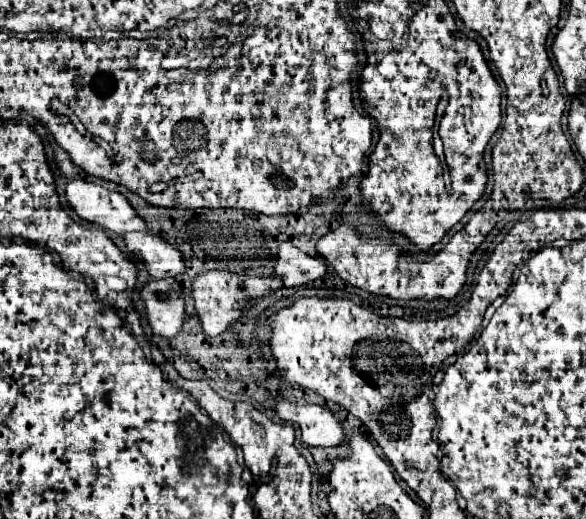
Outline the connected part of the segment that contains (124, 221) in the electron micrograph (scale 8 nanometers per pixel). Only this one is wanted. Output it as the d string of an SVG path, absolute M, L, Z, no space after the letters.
M73 179L67 183L67 201L71 203L71 207L77 211L77 215L89 223L95 223L103 229L115 231L119 235L125 235L129 231L143 231L149 233L145 221L137 215L137 211L129 205L129 201L117 193L117 191L109 191L97 183L89 183L83 179Z

